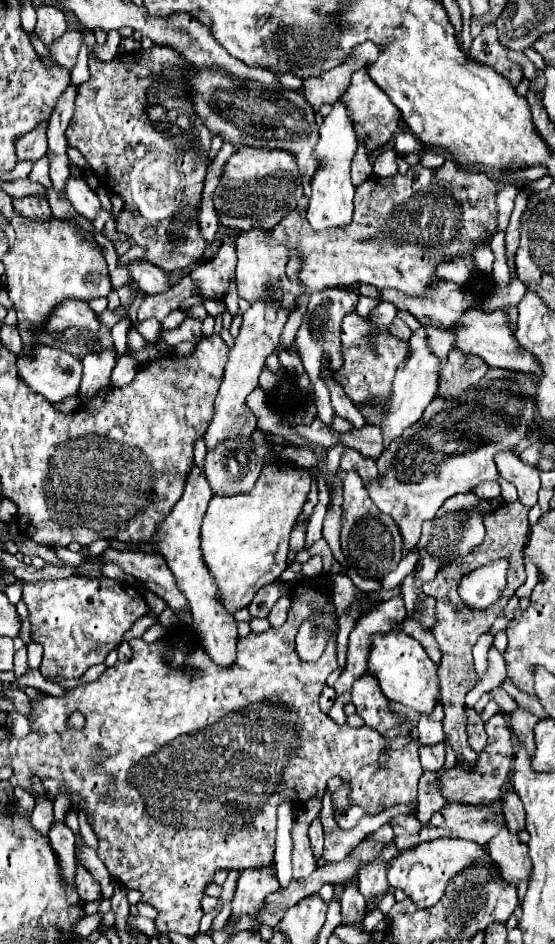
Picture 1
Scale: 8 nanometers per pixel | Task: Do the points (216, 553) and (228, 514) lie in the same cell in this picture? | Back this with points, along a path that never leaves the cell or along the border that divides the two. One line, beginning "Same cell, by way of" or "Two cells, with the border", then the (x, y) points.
Same cell, by way of (228, 534)

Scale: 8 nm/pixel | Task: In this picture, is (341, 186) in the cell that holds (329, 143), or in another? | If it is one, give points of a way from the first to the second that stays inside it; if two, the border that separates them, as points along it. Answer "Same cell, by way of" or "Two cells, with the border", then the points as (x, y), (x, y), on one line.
Same cell, by way of (339, 165)

